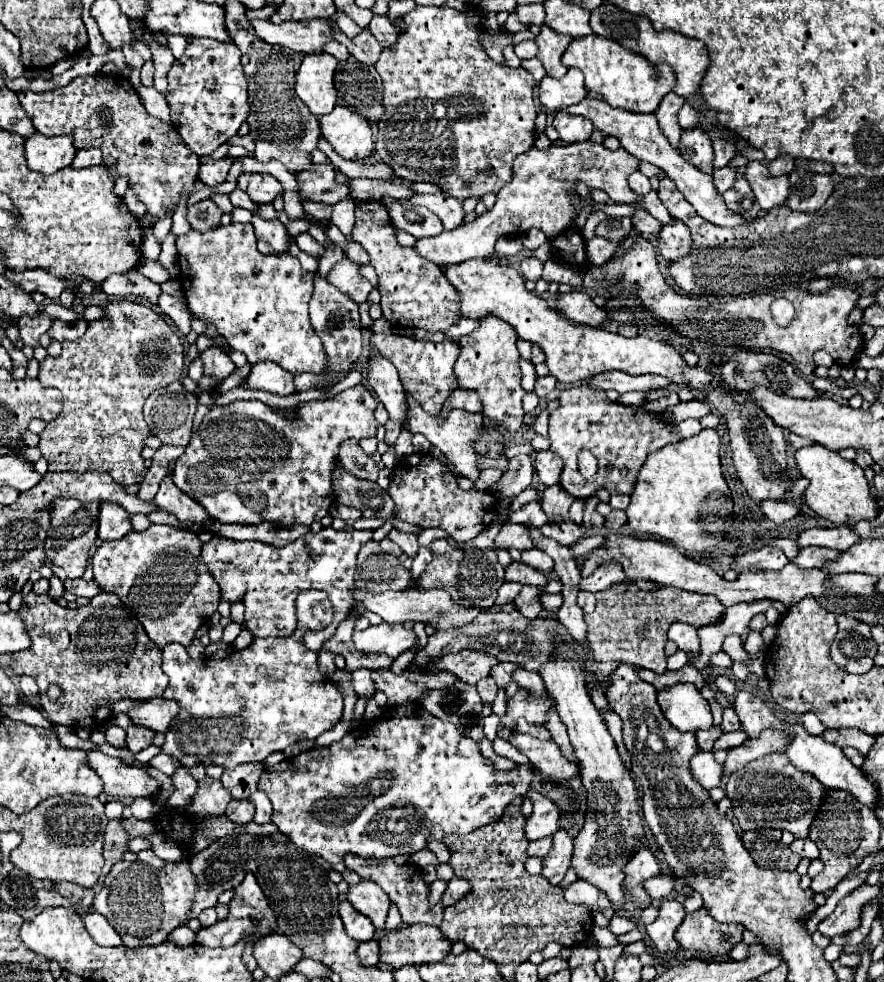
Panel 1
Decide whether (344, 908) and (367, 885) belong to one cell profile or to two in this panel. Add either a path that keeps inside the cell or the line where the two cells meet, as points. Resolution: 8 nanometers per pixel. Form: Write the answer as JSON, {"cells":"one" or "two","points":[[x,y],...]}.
{"cells":"two","points":[[348,900],[358,912],[361,912],[372,921],[374,928],[379,933]]}

